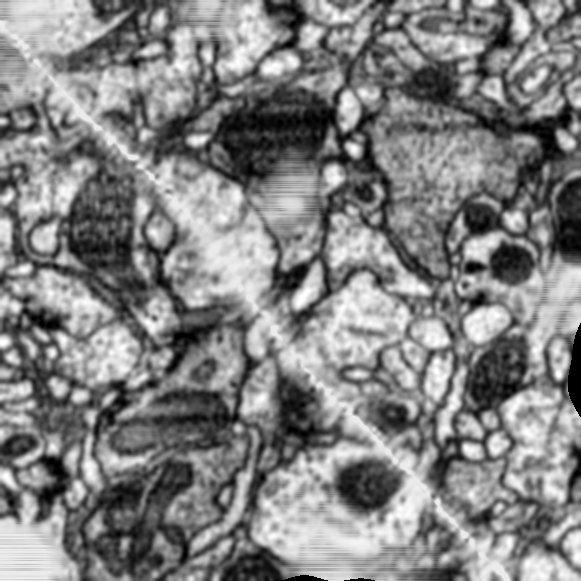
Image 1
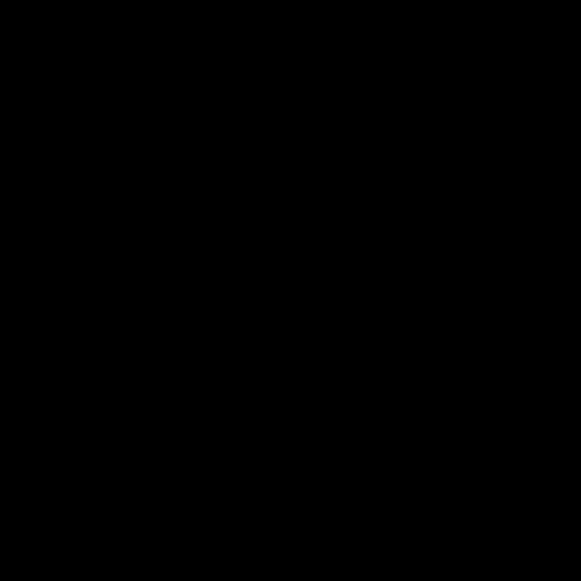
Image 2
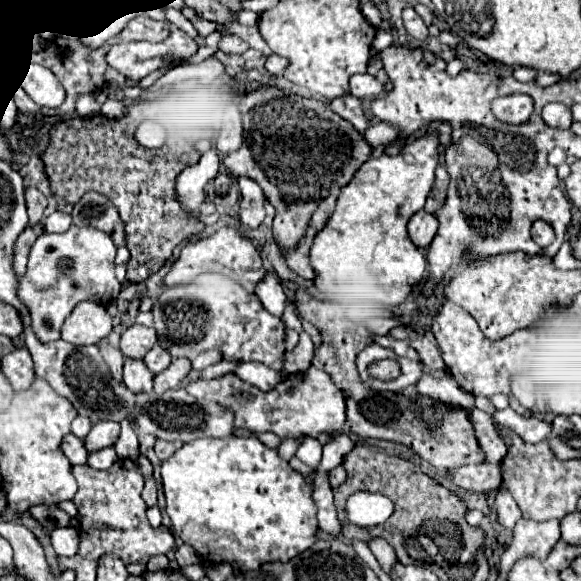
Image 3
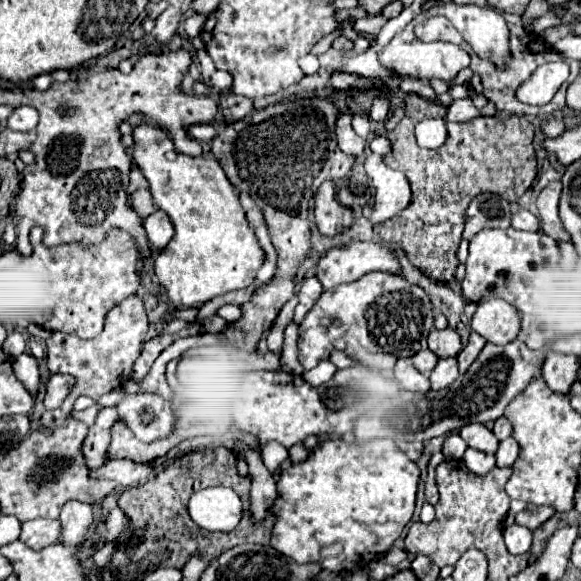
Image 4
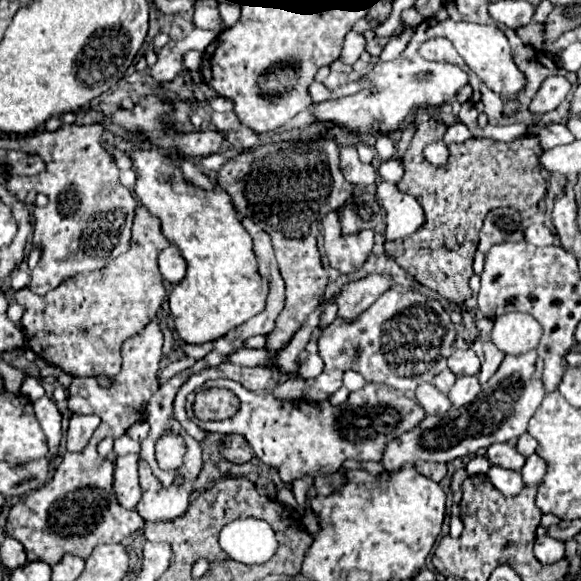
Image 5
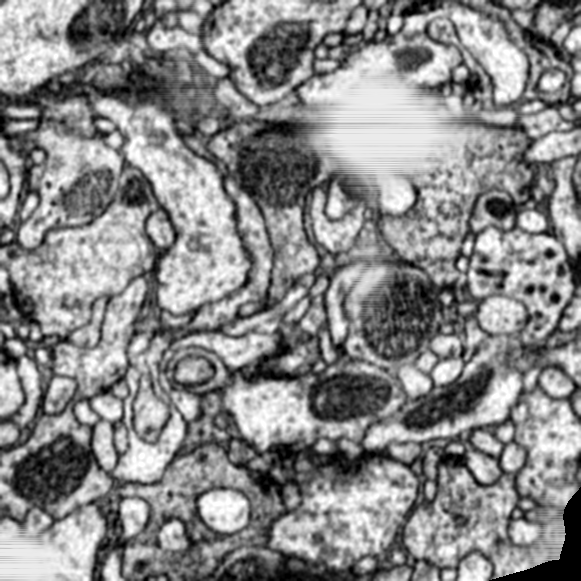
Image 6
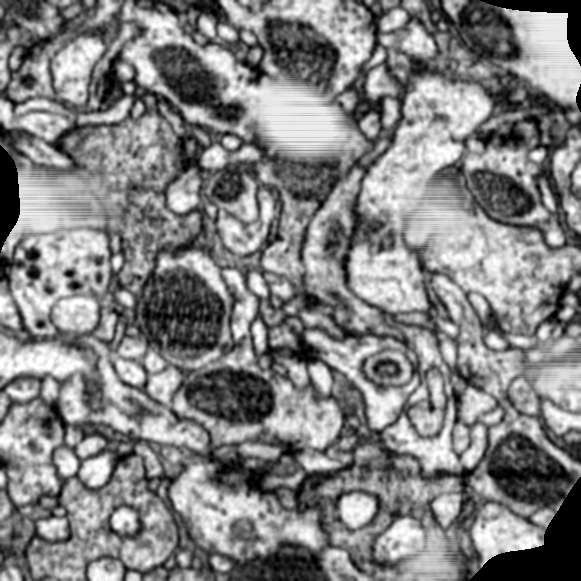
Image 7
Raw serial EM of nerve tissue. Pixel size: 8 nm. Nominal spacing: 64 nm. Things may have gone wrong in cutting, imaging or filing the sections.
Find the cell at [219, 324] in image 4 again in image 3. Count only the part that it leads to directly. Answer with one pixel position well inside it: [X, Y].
[380, 327]

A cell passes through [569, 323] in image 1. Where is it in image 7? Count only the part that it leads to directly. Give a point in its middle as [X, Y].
[5, 313]

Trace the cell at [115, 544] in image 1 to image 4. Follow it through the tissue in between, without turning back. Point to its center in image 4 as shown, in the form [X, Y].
[161, 535]

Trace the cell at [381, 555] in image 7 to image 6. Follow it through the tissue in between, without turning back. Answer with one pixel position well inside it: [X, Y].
[172, 537]

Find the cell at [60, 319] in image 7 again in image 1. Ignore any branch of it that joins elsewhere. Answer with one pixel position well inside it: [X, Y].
[486, 321]

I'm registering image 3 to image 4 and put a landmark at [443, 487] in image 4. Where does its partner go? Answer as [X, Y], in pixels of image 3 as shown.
[137, 487]

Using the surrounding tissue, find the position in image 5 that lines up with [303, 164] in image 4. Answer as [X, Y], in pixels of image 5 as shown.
[311, 191]

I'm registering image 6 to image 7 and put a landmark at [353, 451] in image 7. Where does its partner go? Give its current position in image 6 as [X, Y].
[227, 451]

